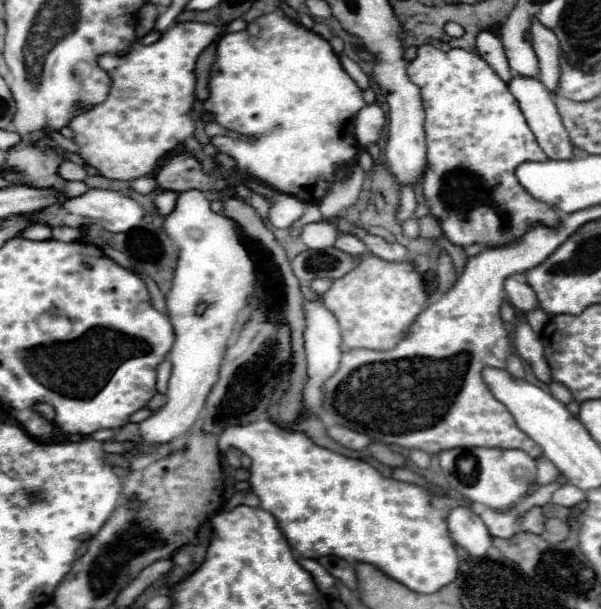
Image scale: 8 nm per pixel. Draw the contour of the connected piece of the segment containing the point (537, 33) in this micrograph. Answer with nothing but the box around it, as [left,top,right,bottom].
[531,20,559,92]

